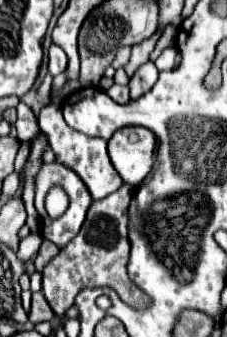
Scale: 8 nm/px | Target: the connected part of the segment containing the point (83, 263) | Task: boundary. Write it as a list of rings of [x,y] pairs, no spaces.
[[[123,184],[117,192],[109,194],[103,200],[91,204],[87,218],[79,230],[79,234],[65,246],[61,252],[45,266],[43,274],[43,294],[51,306],[51,310],[61,318],[67,308],[73,306],[75,296],[83,288],[95,286],[111,286],[125,304],[135,308],[149,306],[151,298],[135,286],[127,276],[127,260],[129,260],[129,238],[127,238],[127,208],[131,202],[133,186]]]

